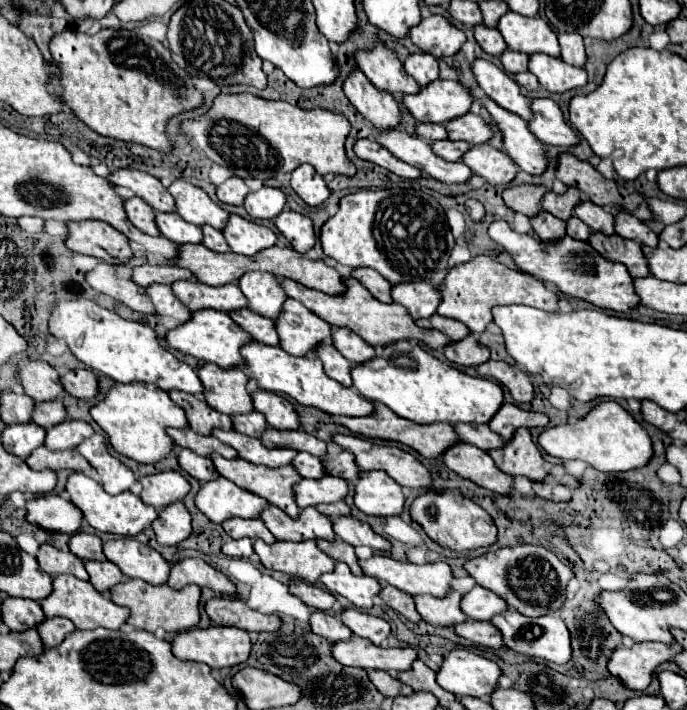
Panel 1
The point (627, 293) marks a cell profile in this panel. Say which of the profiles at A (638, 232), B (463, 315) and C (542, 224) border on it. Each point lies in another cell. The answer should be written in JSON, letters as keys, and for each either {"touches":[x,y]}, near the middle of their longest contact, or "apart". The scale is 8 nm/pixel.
{"A":"apart","B":{"touches":[537,278]},"C":{"touches":[550,240]}}

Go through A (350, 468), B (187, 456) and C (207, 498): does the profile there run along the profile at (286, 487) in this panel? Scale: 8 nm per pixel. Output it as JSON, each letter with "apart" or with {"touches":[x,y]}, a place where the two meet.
{"A":"apart","B":{"touches":[214,466]},"C":{"touches":[246,489]}}

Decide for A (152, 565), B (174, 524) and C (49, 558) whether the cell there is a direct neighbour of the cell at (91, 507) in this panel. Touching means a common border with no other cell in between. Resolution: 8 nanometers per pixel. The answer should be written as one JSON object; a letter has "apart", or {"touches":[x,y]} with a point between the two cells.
{"A":{"touches":[128,537]},"B":{"touches":[155,519]},"C":"apart"}

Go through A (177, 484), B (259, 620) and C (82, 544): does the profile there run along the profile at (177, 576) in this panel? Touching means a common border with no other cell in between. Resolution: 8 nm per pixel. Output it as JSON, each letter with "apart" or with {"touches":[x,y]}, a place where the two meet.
{"A":"apart","B":{"touches":[228,596]},"C":"apart"}

